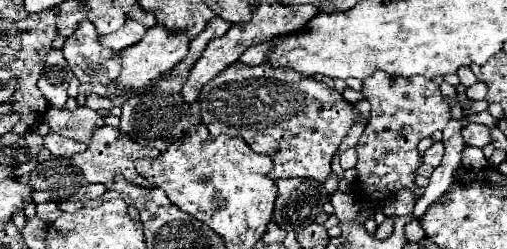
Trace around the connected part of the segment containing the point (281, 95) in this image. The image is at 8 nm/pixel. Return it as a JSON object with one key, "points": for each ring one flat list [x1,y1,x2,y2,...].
{"points":[[234,63,230,69,224,69,218,77,214,77,206,89,202,89,200,99,202,123,208,127,210,137,216,139,222,133,242,137,254,151,272,157,276,165,269,177,274,181,279,177,312,177,316,181,324,181,332,171,330,163,338,145,356,119,354,105,326,83,318,83,312,77,302,77,294,69,274,69,266,63,256,67]]}

